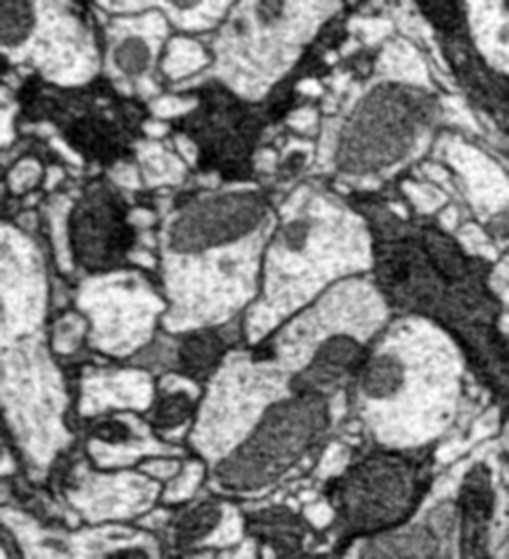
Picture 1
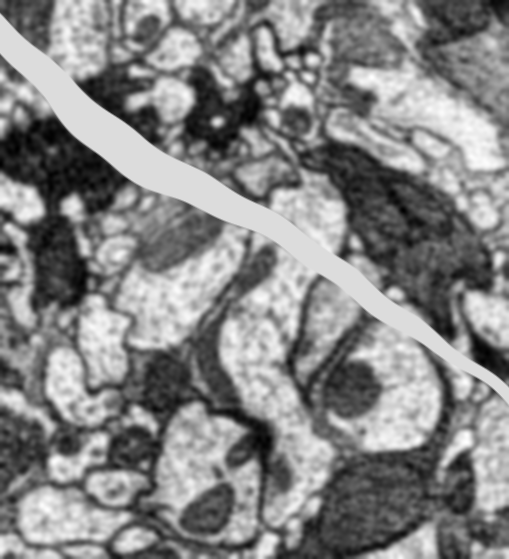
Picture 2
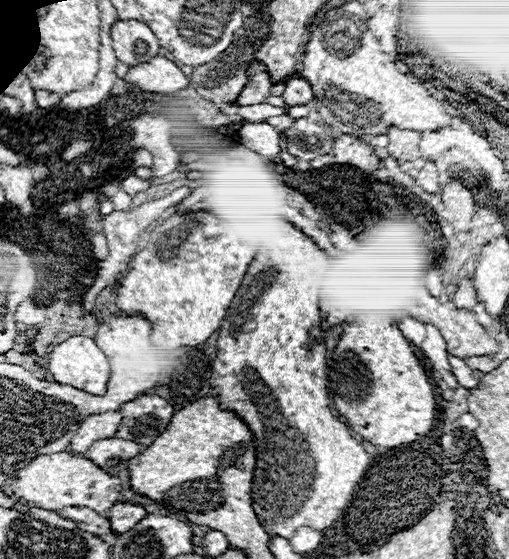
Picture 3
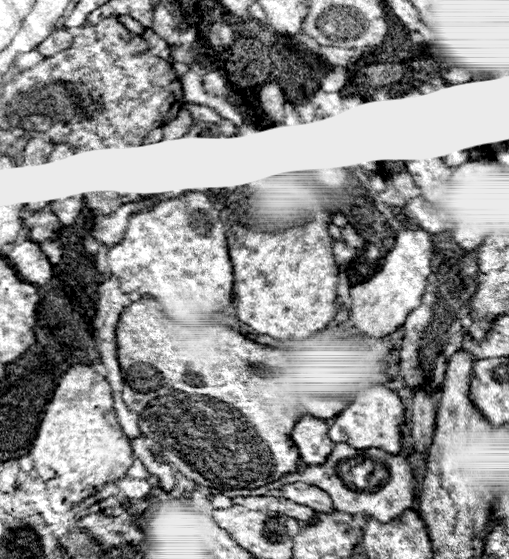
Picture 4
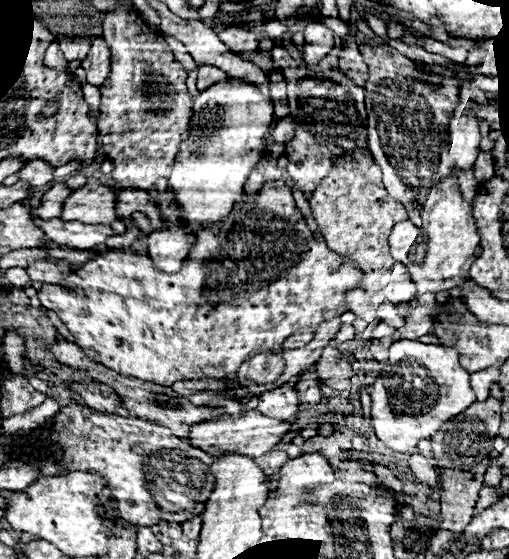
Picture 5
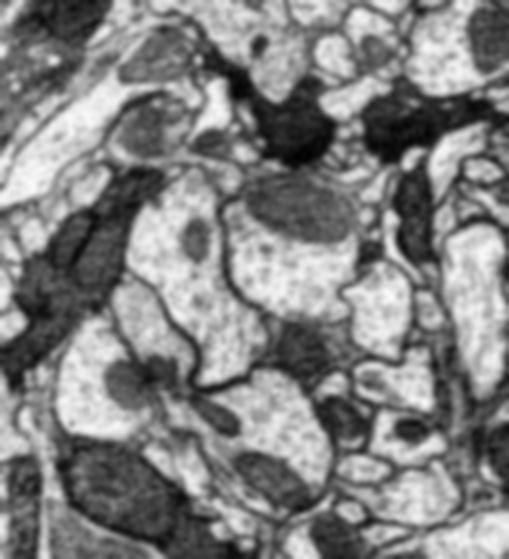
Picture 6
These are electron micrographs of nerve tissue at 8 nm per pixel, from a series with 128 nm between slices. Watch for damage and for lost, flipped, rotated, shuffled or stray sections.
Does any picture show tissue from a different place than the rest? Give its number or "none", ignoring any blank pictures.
5

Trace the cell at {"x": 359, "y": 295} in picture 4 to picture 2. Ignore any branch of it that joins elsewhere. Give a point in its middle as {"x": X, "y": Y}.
{"x": 101, "y": 331}

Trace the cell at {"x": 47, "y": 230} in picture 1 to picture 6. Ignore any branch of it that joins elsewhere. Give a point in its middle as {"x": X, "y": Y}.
{"x": 467, "y": 140}

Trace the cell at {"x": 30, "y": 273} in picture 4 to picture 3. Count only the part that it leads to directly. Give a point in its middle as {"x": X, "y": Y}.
{"x": 458, "y": 205}

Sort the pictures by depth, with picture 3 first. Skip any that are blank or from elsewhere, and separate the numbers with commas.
3, 2, 6, 1, 4

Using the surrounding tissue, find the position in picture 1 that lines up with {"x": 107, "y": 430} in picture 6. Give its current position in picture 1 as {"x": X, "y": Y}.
{"x": 395, "y": 426}

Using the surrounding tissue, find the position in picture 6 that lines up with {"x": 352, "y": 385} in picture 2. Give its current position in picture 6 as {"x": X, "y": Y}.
{"x": 133, "y": 378}

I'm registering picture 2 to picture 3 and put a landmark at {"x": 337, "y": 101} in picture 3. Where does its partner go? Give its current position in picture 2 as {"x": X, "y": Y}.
{"x": 339, "y": 82}

